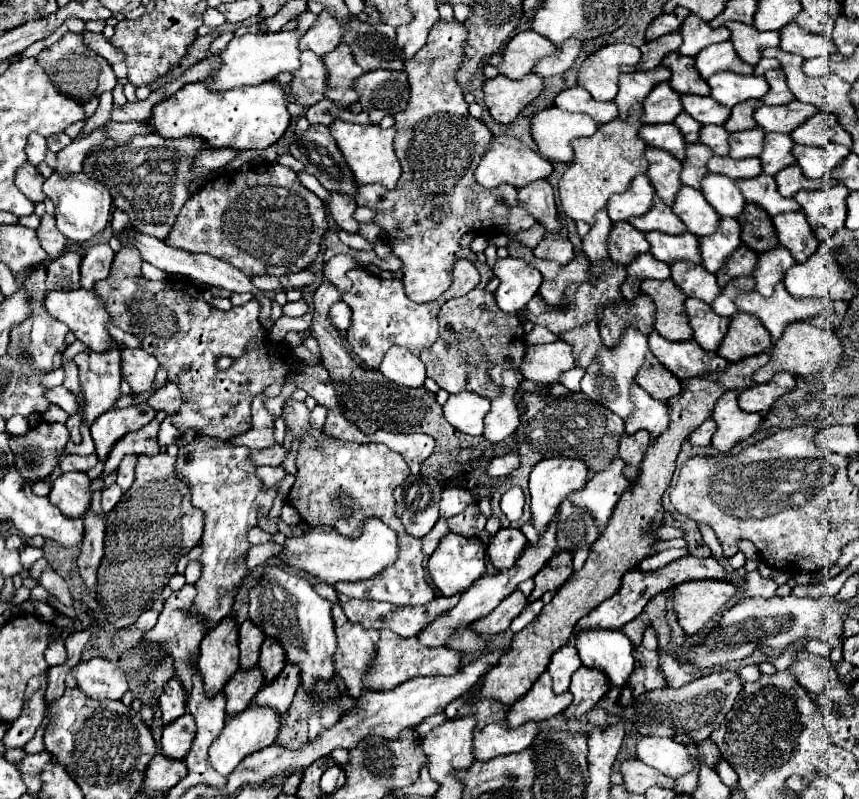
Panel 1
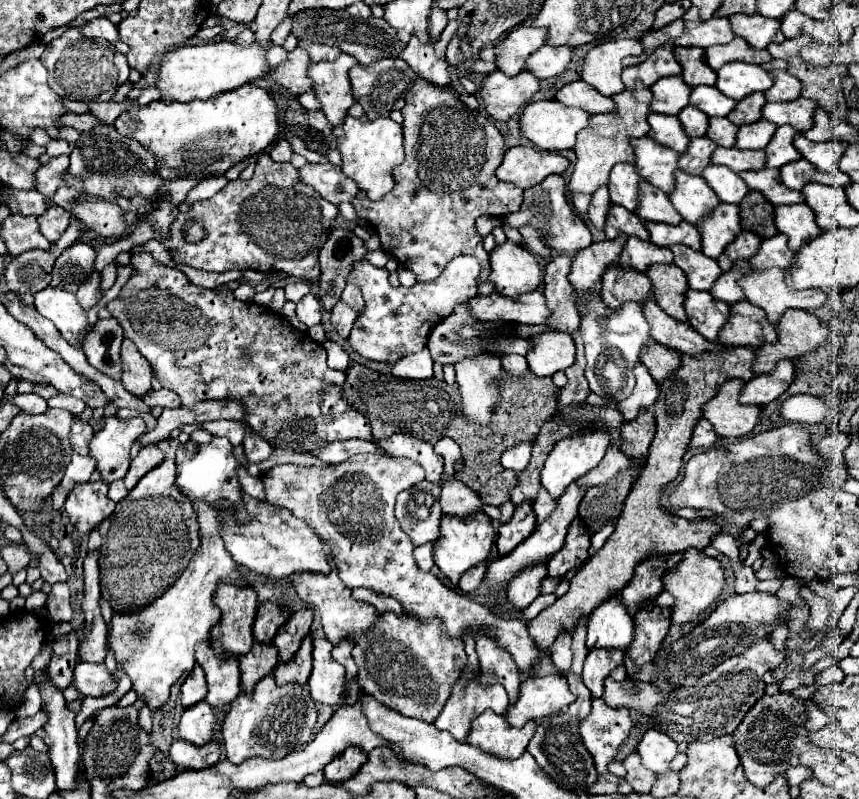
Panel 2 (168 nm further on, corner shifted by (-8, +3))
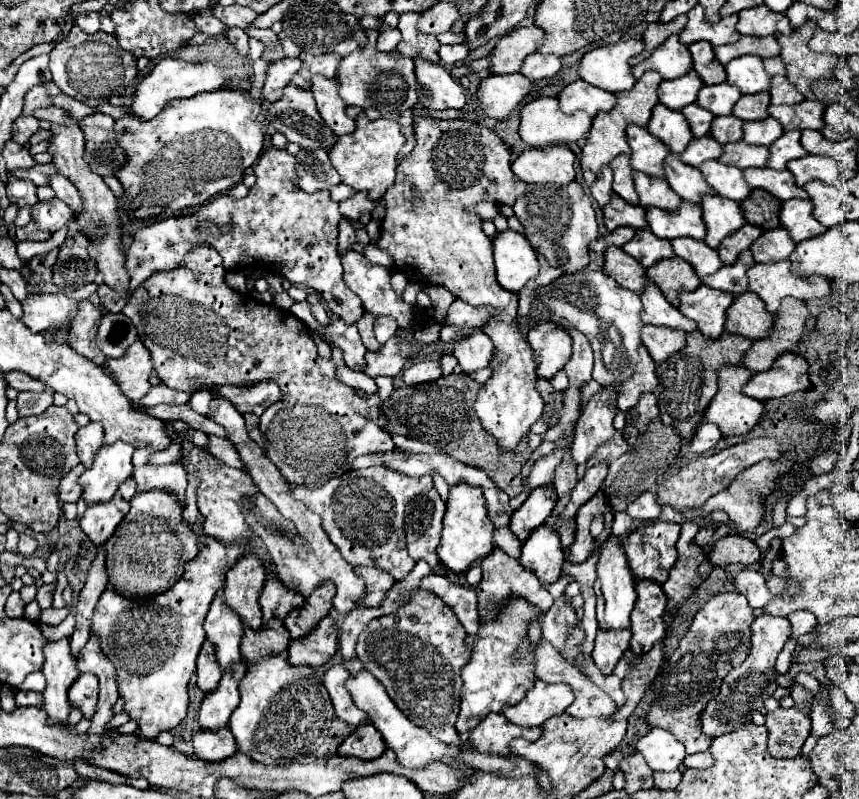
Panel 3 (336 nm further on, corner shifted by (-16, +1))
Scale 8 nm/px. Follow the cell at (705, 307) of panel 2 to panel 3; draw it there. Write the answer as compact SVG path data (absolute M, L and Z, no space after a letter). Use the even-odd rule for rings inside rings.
M700 285L694 291L680 293L680 313L696 321L698 329L710 339L718 339L724 331L726 309L732 305L734 295Z

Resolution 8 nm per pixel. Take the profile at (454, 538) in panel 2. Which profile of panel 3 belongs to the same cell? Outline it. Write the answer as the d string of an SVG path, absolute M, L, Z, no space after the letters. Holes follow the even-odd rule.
M466 483L454 485L450 489L450 499L444 515L444 529L442 539L436 549L440 563L450 569L452 573L464 573L474 561L488 557L494 549L494 523L486 509L486 499L480 487L470 487Z

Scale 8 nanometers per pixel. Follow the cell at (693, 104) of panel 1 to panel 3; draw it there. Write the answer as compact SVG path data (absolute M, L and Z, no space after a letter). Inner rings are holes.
M728 83L722 85L704 85L698 91L696 103L704 109L708 109L714 115L732 115L732 107L740 99L738 87L730 87Z

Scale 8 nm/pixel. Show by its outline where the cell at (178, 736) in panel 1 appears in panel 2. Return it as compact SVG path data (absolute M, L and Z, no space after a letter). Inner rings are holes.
M200 701L184 711L178 733L184 741L206 745L212 741L212 729L216 729L216 713L212 713L210 705L204 705L204 701Z

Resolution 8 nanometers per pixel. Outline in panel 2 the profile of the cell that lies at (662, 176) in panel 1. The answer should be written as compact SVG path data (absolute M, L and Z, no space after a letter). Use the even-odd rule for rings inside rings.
M650 137L634 139L630 145L636 155L634 167L640 177L664 193L670 193L674 189L674 169L678 167L680 155Z

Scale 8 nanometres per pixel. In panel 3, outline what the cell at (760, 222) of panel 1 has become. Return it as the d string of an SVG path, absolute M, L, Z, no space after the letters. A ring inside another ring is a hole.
M752 189L752 195L742 203L742 211L750 225L758 225L762 231L770 231L780 227L780 205L782 203L764 189Z

